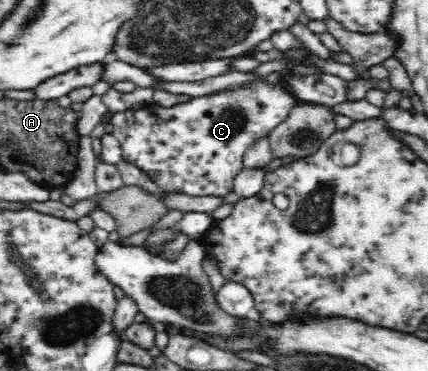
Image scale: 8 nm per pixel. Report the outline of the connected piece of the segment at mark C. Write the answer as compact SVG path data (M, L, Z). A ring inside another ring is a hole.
M265 77L250 86L241 86L220 91L205 97L191 98L188 103L173 107L150 105L136 110L114 113L109 121L109 132L119 140L122 156L126 162L136 165L164 191L189 195L191 197L222 197L234 191L235 176L244 168L247 149L261 137L269 135L279 123L283 123L291 109L300 101L283 83L271 85Z

